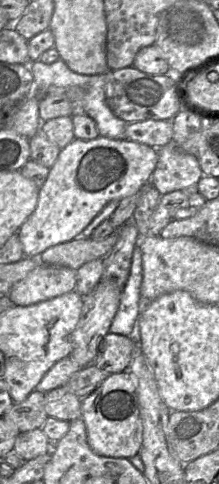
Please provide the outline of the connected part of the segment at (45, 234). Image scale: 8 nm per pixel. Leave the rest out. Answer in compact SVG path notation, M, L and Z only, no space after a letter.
M75 138L49 168L34 212L17 231L24 256L38 258L47 248L73 240L110 201L120 201L149 185L157 161L156 148L132 140Z

